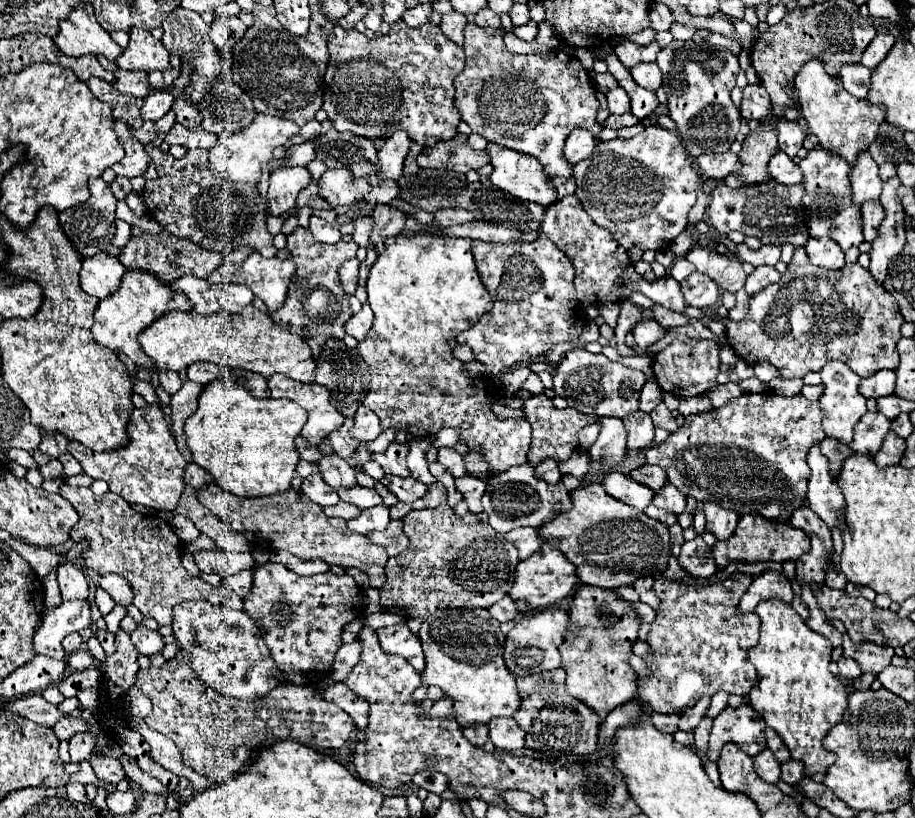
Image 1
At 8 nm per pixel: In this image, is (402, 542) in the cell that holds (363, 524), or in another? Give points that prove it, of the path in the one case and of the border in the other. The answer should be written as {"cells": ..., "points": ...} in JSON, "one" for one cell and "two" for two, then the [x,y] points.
{"cells":"two","points":[[367,535],[368,533],[374,531],[383,531],[384,529],[387,529],[387,526],[390,524],[391,520]]}

